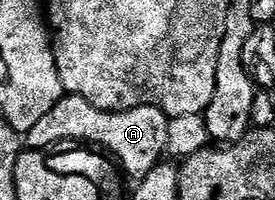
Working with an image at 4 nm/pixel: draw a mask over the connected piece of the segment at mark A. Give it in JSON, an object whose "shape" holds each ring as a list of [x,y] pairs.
{"shape":[[[70,94],[58,99],[38,120],[38,124],[28,130],[26,142],[34,150],[53,146],[55,142],[91,144],[111,155],[127,177],[129,174],[133,180],[139,180],[161,165],[166,154],[169,121],[168,115],[156,106],[139,106],[133,110],[103,110],[94,108],[90,100]]]}

